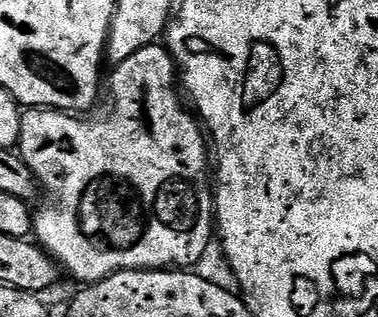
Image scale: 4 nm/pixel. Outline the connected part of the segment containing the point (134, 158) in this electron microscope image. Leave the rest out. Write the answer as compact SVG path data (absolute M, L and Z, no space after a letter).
M164 43L149 44L143 50L135 50L131 58L116 65L112 71L113 77L110 80L108 77L107 80L110 92L109 109L94 120L88 120L90 117L85 114L70 114L51 108L30 108L21 114L19 155L30 167L38 185L44 189L43 200L45 196L45 205L39 210L36 209L33 222L36 243L44 248L64 271L66 268L75 279L81 280L82 285L94 284L116 272L192 269L197 266L193 264L199 263L204 258L209 243L212 240L214 243L215 240L215 192L211 187L211 148L207 143L207 133L200 119L188 107L185 109L181 105L179 69L173 53Z

